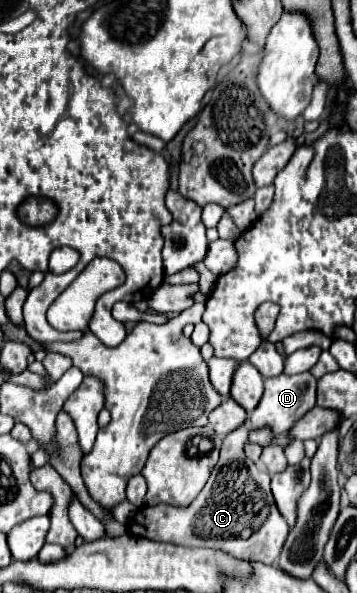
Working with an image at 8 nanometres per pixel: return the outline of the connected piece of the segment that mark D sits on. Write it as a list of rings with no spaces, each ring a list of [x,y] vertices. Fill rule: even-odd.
[[[305,371],[305,373],[297,373],[297,375],[277,375],[271,379],[265,379],[265,393],[261,397],[261,403],[257,405],[257,409],[251,413],[249,421],[253,425],[253,429],[265,427],[269,425],[273,429],[273,439],[275,443],[279,443],[281,447],[285,447],[289,441],[293,441],[289,437],[289,429],[309,411],[315,407],[315,393],[317,393],[317,379]]]

